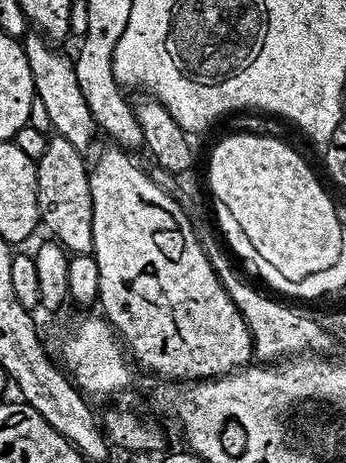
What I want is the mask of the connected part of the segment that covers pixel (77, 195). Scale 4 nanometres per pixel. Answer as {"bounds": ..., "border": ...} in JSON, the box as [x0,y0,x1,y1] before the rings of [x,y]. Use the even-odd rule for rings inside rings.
{"bounds":[35,135,93,254],"border":[[[54,135],[49,141],[43,158],[35,163],[37,166],[37,201],[39,202],[40,223],[48,235],[56,240],[70,254],[89,254],[93,250],[93,203],[89,185],[90,169],[85,168],[86,157],[71,142]]]}

